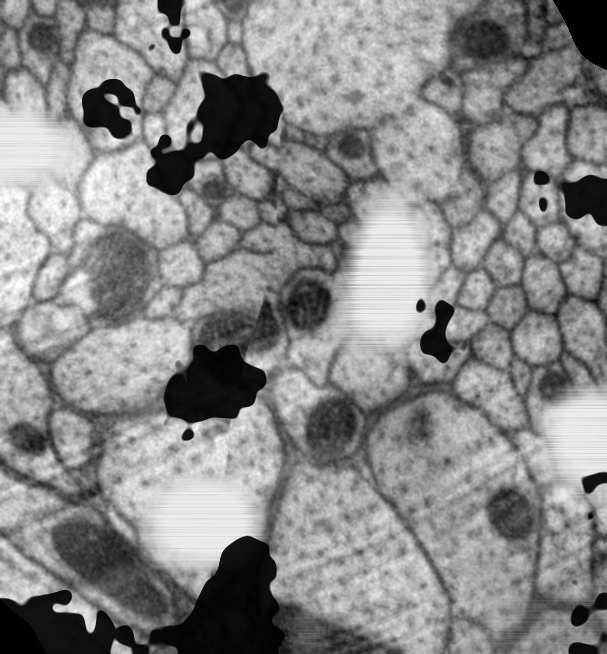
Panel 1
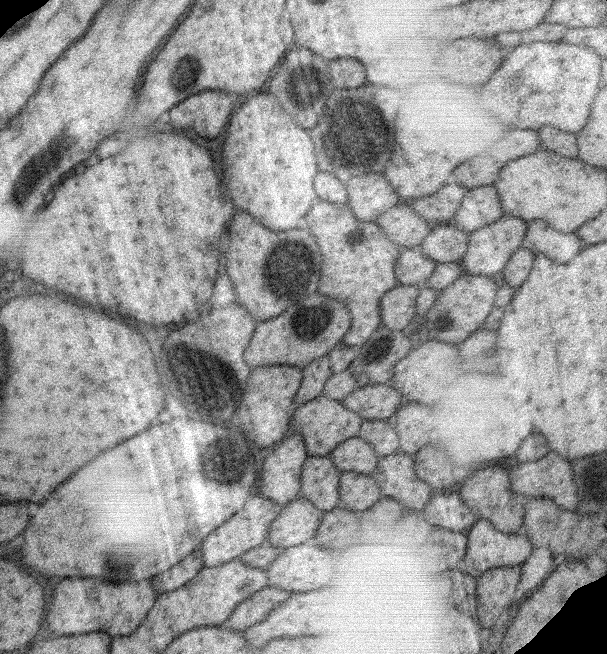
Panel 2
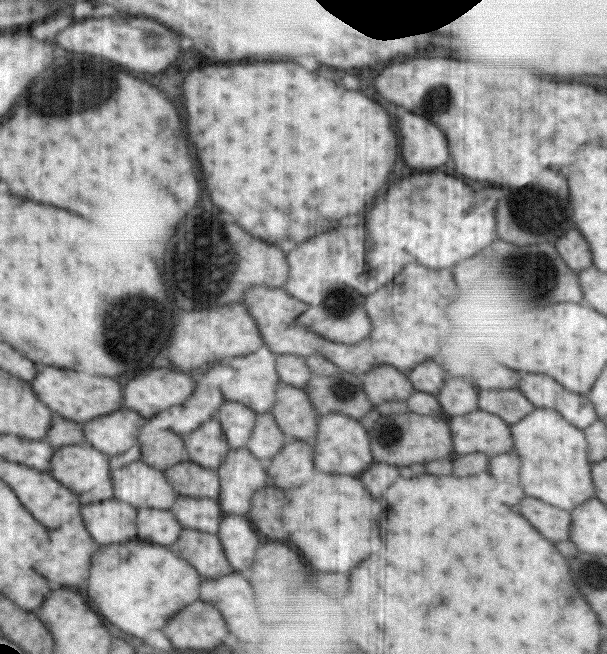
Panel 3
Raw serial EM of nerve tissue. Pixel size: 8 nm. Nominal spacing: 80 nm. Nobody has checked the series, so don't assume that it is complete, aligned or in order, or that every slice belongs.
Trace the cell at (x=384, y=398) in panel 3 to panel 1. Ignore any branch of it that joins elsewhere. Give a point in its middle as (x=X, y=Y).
(x=315, y=227)

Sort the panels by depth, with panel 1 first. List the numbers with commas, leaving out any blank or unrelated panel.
1, 2, 3

